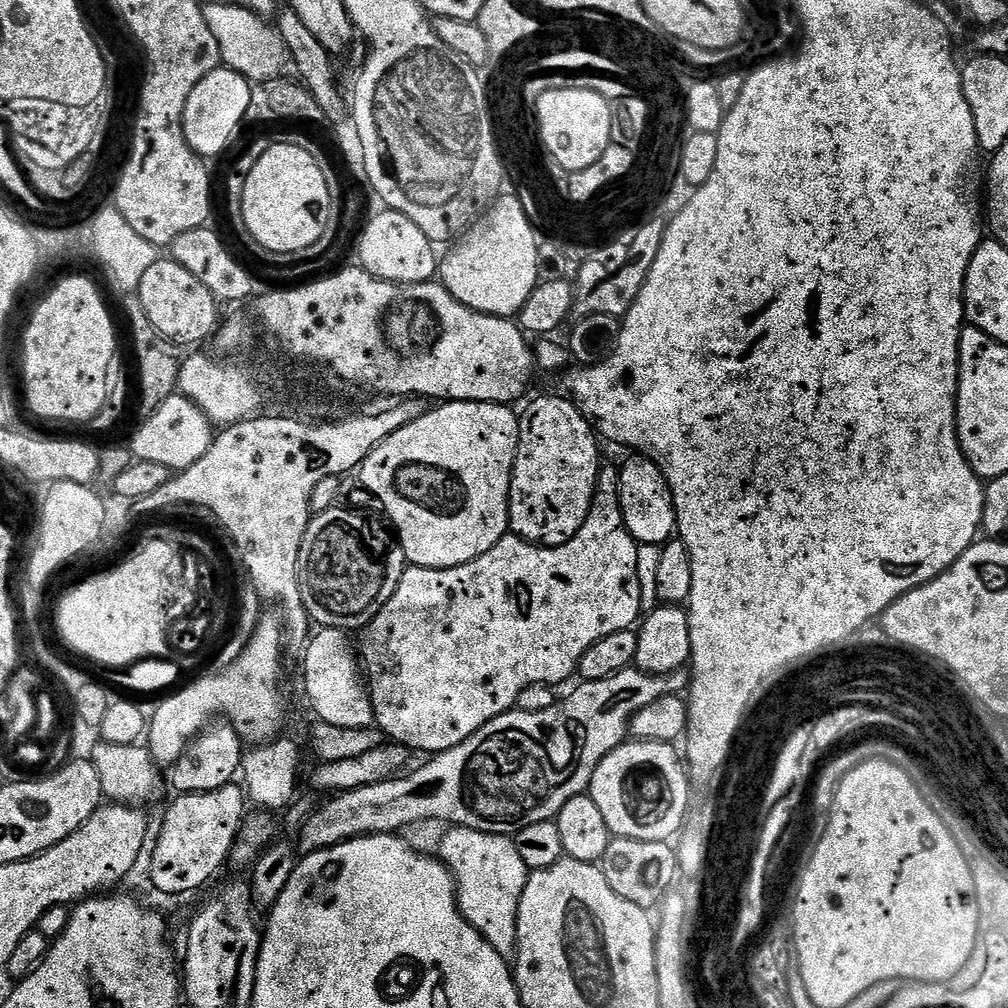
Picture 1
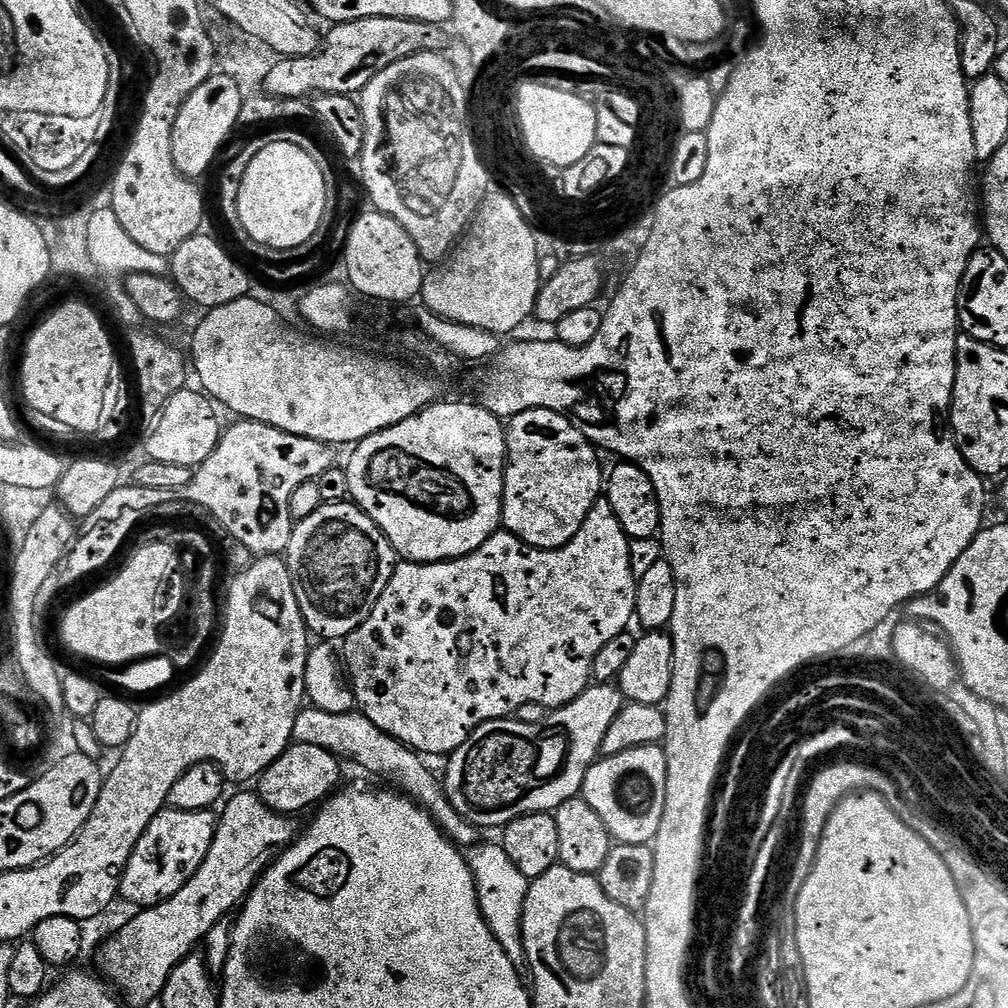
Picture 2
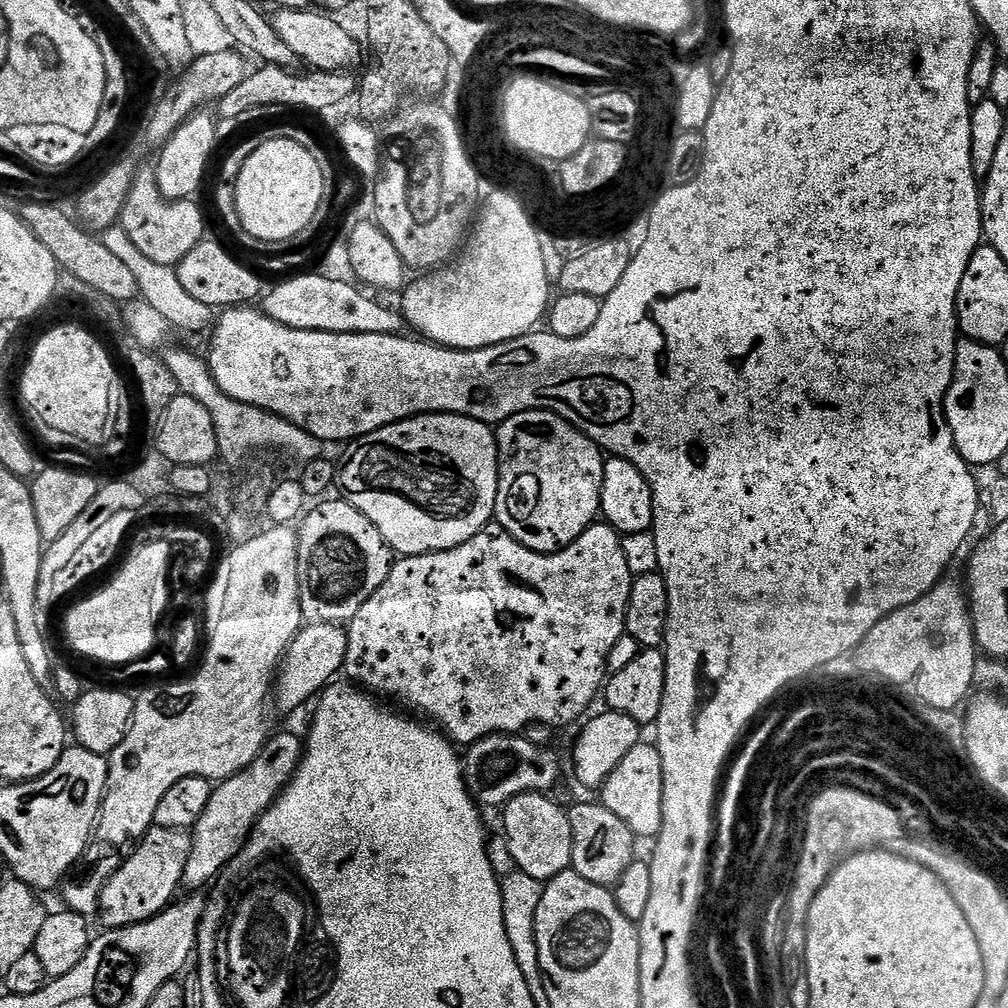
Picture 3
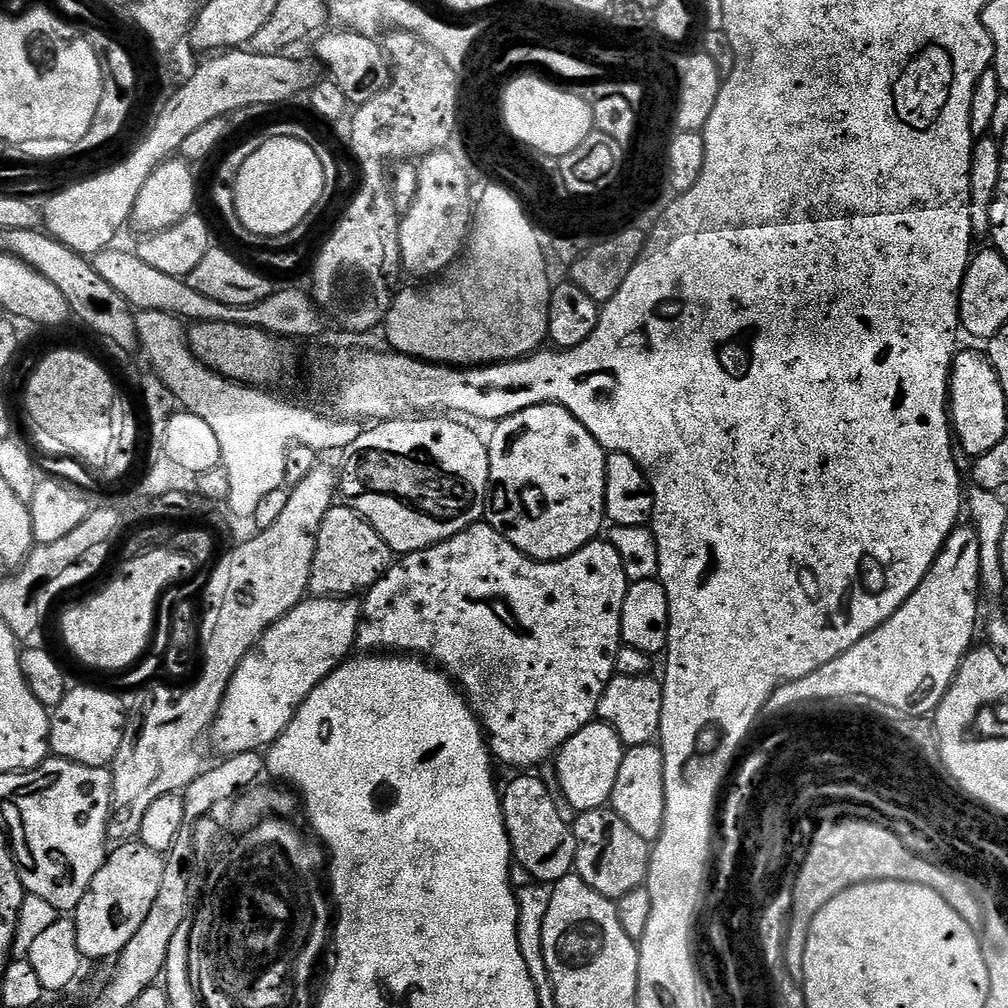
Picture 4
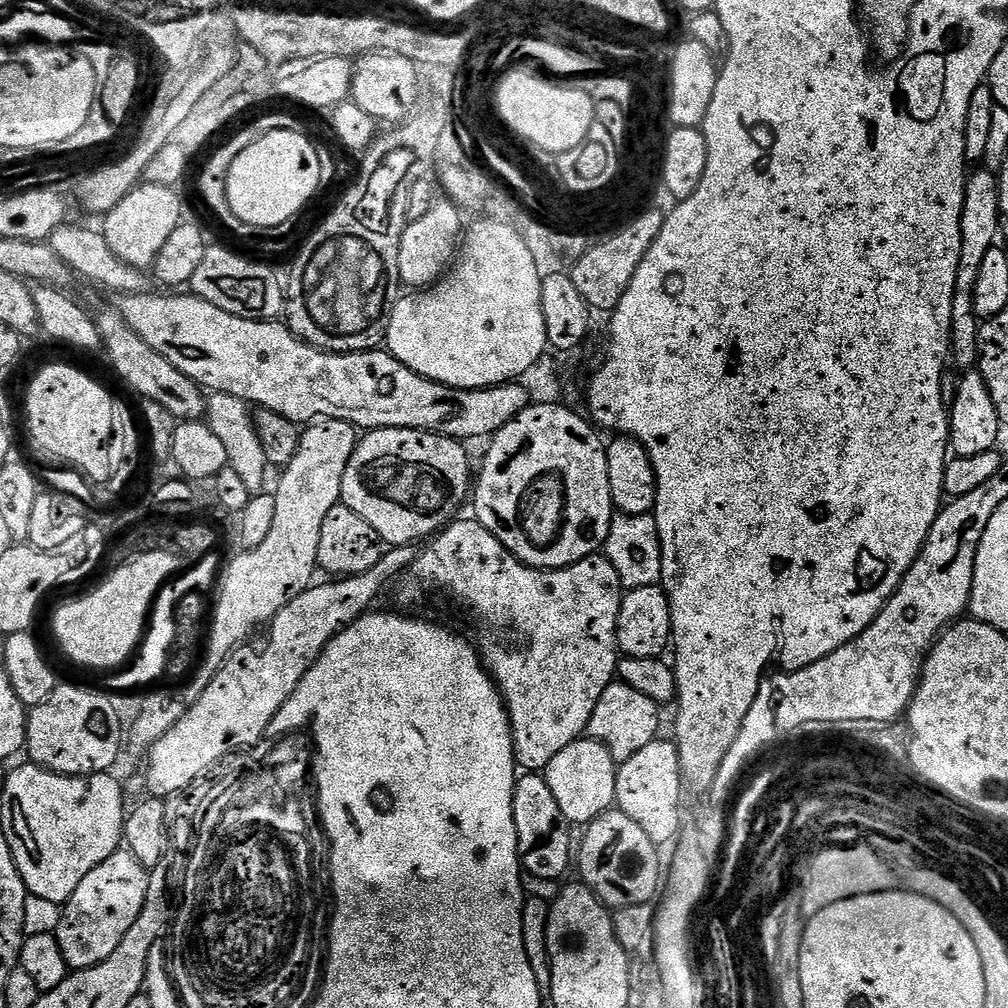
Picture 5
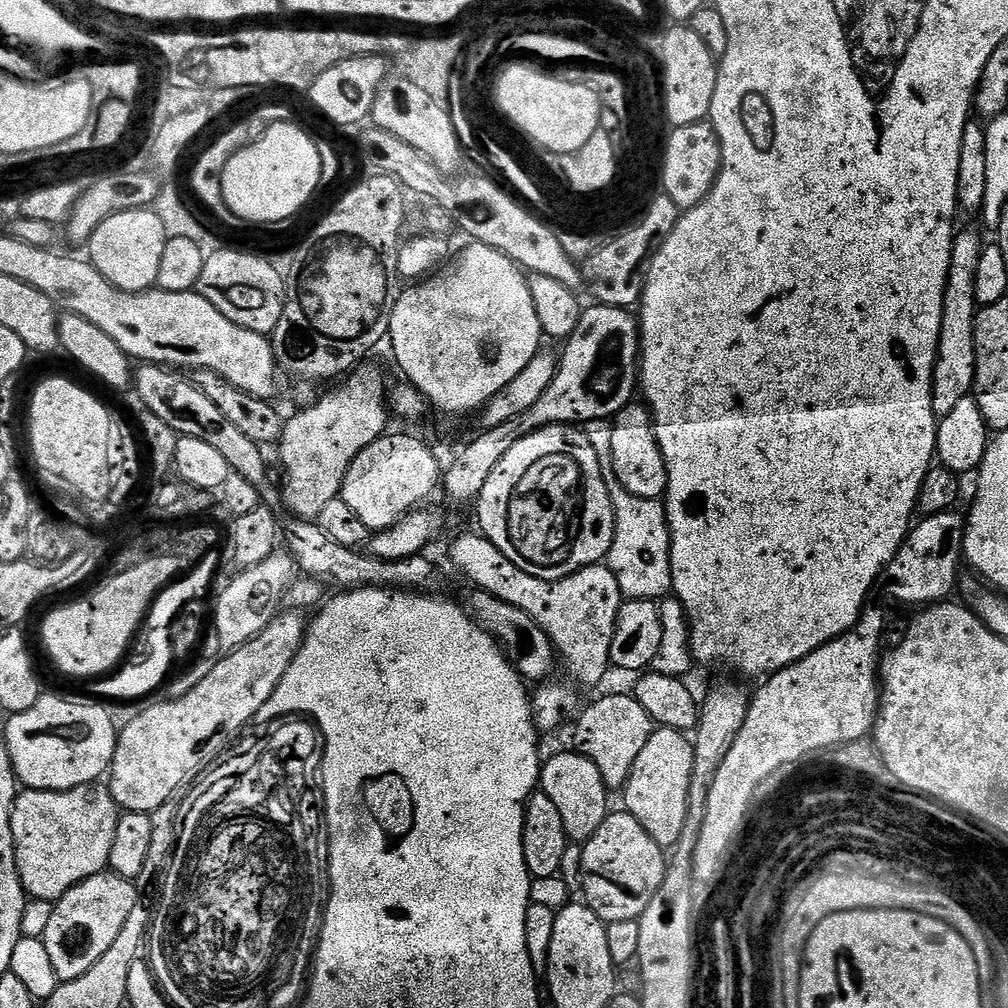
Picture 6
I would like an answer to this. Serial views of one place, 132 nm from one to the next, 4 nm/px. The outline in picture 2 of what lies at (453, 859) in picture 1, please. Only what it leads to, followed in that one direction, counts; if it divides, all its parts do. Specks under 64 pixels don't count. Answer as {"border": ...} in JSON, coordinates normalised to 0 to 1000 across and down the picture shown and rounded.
{"border":[[[476,835],[467,842],[466,856],[468,870],[472,872],[472,886],[478,907],[490,927],[494,931],[494,938],[502,942],[502,950],[510,954],[516,965],[516,971],[524,974],[528,971],[528,961],[521,958],[524,947],[520,941],[520,896],[524,886],[525,872],[506,855],[506,847],[502,847],[499,836],[482,837]]]}

